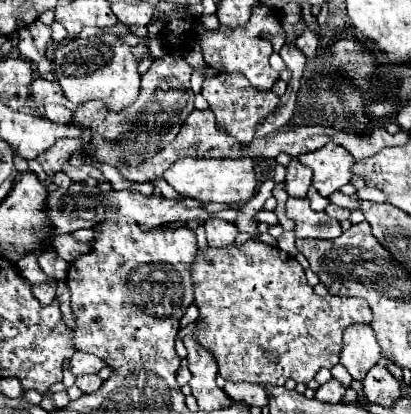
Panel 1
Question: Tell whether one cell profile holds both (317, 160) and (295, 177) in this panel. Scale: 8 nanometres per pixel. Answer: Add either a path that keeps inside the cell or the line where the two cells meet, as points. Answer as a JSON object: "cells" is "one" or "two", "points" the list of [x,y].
{"cells":"two","points":[[298,156],[298,159],[304,165],[307,165],[307,168],[310,168],[311,172],[313,172],[311,184]]}

